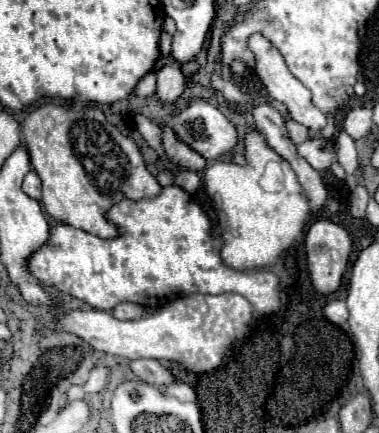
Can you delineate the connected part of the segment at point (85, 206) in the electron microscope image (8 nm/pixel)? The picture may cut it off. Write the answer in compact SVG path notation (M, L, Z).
M54 102L42 104L24 118L22 136L24 136L24 144L28 146L28 152L30 152L32 168L36 170L36 174L42 180L44 210L58 222L86 230L100 238L114 238L118 232L106 220L108 208L112 204L120 202L122 198L140 200L140 198L152 198L160 192L160 184L146 170L138 142L132 136L124 134L114 124L110 124L106 120L104 112L96 106L88 106L84 110L72 110L66 104L54 104Z

